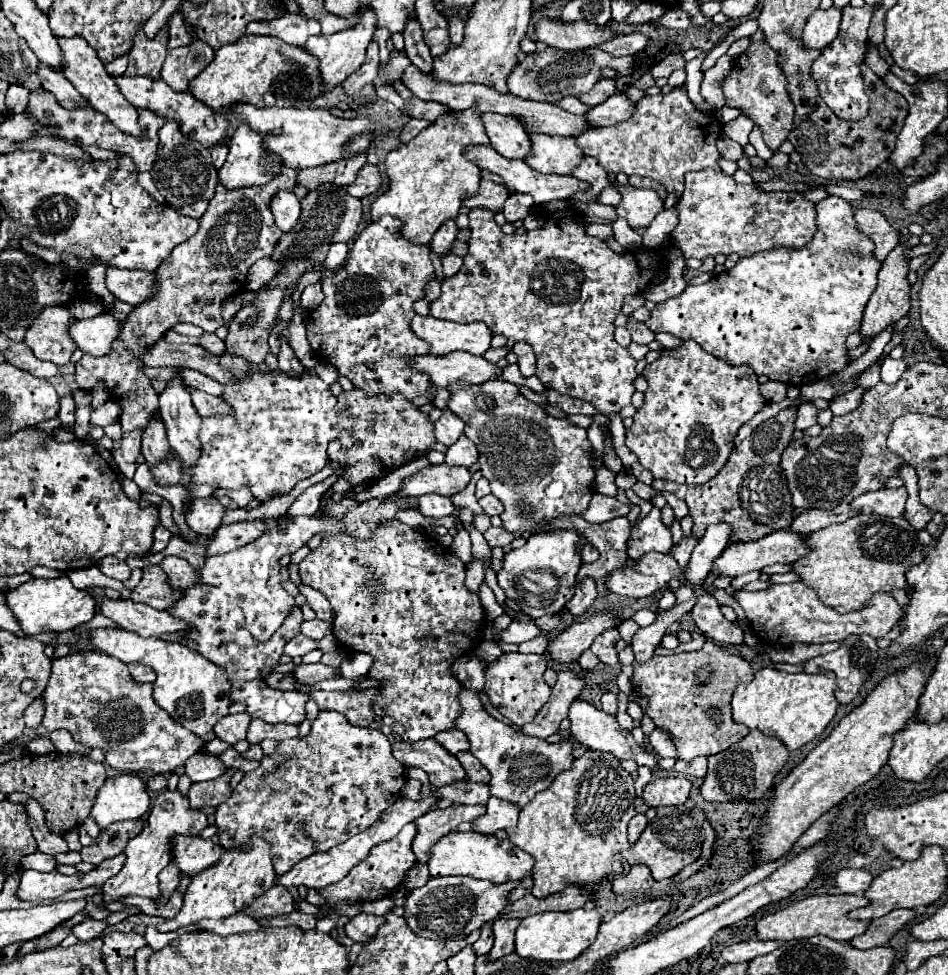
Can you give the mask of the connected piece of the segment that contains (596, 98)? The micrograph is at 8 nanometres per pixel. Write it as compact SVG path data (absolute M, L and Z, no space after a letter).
M601 78L596 85L594 85L594 89L590 91L590 93L586 93L586 95L580 95L580 101L584 103L584 105L588 105L588 107L596 107L596 105L600 105L600 103L604 103L610 95L614 95L616 93L616 87L614 87L614 81L612 79Z

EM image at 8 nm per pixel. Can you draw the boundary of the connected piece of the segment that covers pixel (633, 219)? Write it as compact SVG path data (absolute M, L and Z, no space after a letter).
M614 183L614 187L622 195L616 213L624 217L630 227L646 227L660 213L660 209L664 211L664 201L654 189L636 189L620 183Z

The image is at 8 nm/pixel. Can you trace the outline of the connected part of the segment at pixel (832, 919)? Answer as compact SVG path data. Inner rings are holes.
M812 895L772 915L762 917L756 925L756 937L790 941L790 939L802 939L802 937L814 937L814 935L828 935L830 939L836 939L836 941L850 941L868 929L868 921L848 919L848 913L852 909L866 907L868 903L870 901L864 895Z

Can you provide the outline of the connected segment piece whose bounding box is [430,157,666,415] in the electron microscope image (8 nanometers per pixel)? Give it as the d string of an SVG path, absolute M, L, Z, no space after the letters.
M584 157L584 161L574 169L572 175L582 181L588 181L590 193L584 193L584 197L576 197L576 201L568 201L568 207L562 211L542 211L546 223L540 229L528 231L524 235L504 235L488 209L471 209L468 213L469 229L472 231L468 241L468 255L464 257L462 269L442 283L442 295L434 303L430 303L430 315L454 323L482 321L492 329L494 335L506 335L514 341L528 341L538 359L536 377L542 383L554 387L558 393L590 401L602 415L620 413L620 409L630 403L630 397L636 391L632 381L638 373L634 371L636 359L628 353L626 347L614 343L612 321L620 313L624 297L644 293L652 283L654 275L666 271L666 265L650 261L639 249L618 254L604 241L588 237L584 233L584 227L574 221L576 217L570 213L570 205L578 201L596 201L600 191L610 187L608 173L594 157Z

